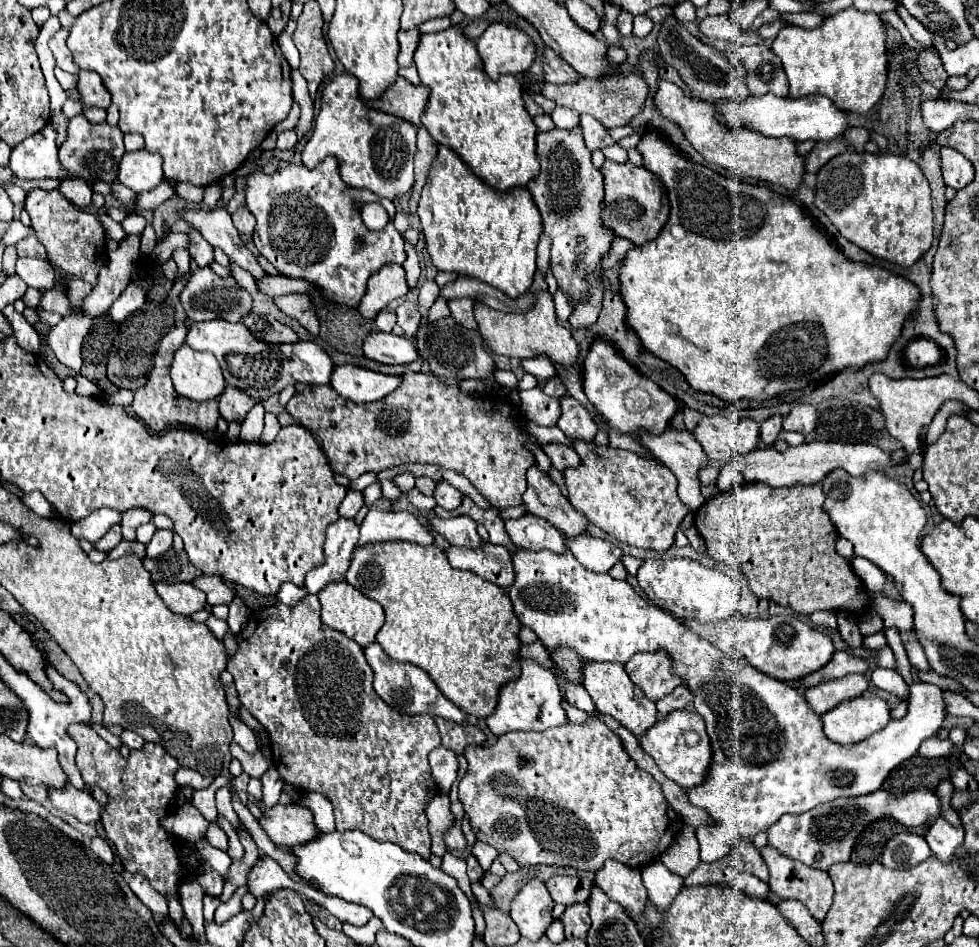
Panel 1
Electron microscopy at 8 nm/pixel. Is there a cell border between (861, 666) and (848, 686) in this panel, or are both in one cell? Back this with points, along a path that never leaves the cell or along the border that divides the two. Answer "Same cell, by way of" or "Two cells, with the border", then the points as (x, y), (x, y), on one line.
Two cells, with the border (803, 691), (806, 691), (808, 688), (813, 688), (814, 686), (821, 684), (822, 682), (829, 682), (830, 680), (843, 678), (848, 674), (864, 673)

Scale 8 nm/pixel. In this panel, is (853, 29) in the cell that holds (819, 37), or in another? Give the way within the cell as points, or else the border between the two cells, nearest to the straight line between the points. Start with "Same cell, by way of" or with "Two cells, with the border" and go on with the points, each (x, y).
Same cell, by way of (832, 45)

